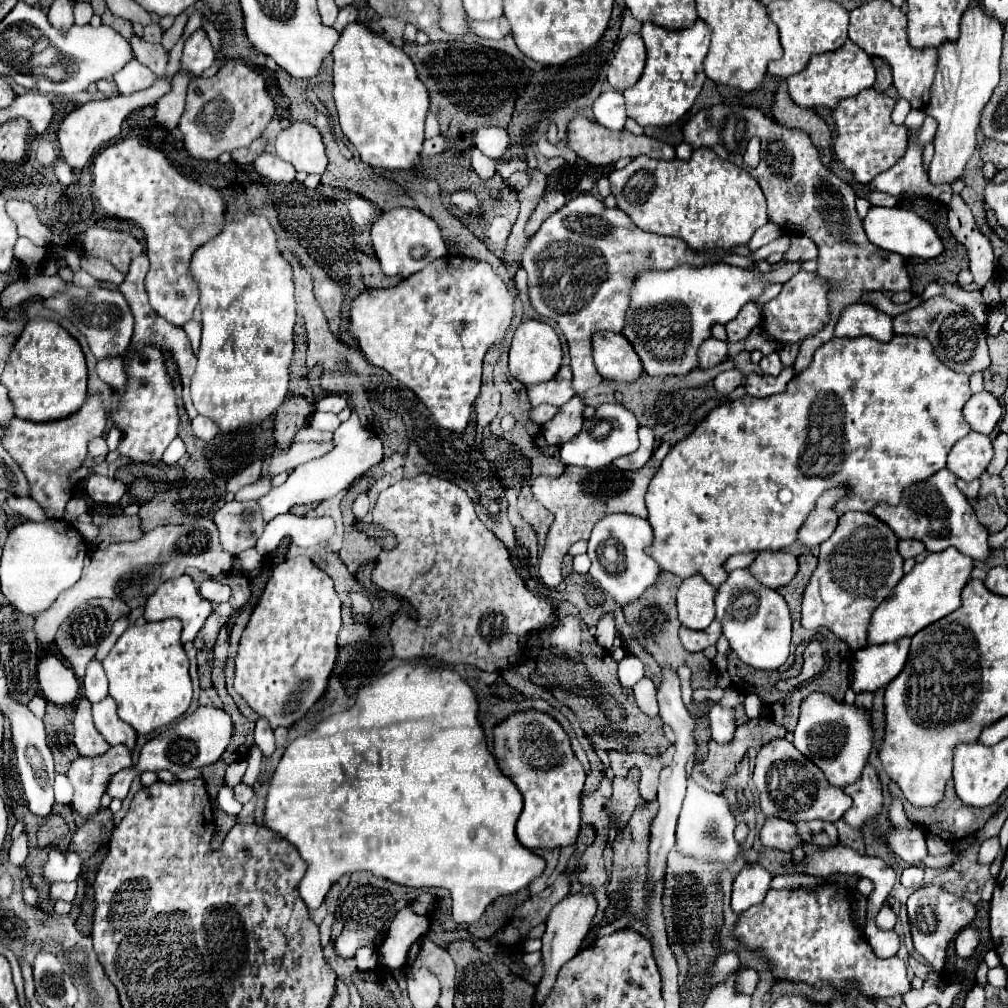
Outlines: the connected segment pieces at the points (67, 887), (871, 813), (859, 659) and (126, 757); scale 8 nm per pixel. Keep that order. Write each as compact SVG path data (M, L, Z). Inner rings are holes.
M59 881L59 883L53 883L53 885L51 885L51 897L53 897L55 901L57 901L57 899L73 901L73 899L75 899L75 893L77 893L77 881L71 881L71 883Z
M867 763L859 781L847 785L845 791L853 797L853 805L843 815L851 827L861 827L865 821L873 821L879 815L883 807L883 793L873 765Z
M901 639L899 643L883 643L867 649L859 649L855 653L853 673L851 673L851 689L855 693L875 693L891 683L903 669L909 653L911 639Z
M121 745L109 747L107 755L103 757L77 757L67 771L75 791L71 807L83 819L97 813L111 777L121 769L129 769L131 765L131 753Z

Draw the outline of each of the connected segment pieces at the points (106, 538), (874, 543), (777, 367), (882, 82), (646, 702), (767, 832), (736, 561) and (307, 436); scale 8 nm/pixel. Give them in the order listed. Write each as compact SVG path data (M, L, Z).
M93 515L93 523L99 527L99 535L93 541L93 549L107 547L119 541L135 541L143 535L139 527L139 517L127 515Z
M845 513L833 535L821 543L819 565L805 589L801 623L805 629L827 627L851 647L863 647L871 611L891 595L903 577L897 537L871 513Z
M771 353L771 355L767 355L767 357L763 357L761 359L761 363L759 363L759 367L761 367L761 373L763 375L779 375L781 373L781 369L783 369L783 365L781 365L781 359L779 359L779 355L777 353Z
M879 57L873 59L873 65L875 65L875 71L877 71L877 81L875 81L875 87L873 87L873 89L879 91L879 93L883 93L887 87L893 85L891 67L889 67L887 61L883 61L883 59L879 59Z
M643 677L635 687L635 701L639 705L639 709L649 715L649 717L657 717L659 715L659 709L657 709L657 703L655 703L655 683L647 677Z
M767 817L759 837L765 847L779 849L785 853L791 853L791 849L795 845L803 845L803 843L799 843L799 839L795 839L795 825L791 821L779 819L779 817Z
M749 551L749 553L733 555L733 559L725 563L725 571L729 573L729 571L733 571L733 569L739 569L739 567L747 567L749 563L753 563L753 561L755 561L755 557L757 557L757 551L755 551L755 553L751 553L751 551Z
M305 427L305 429L301 429L301 431L295 435L293 441L330 441L332 439L333 432L323 432L311 429L311 427Z

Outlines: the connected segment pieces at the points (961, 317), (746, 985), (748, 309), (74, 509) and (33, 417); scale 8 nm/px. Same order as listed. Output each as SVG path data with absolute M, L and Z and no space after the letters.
M945 295L931 297L929 301L893 317L893 331L897 335L927 337L931 341L933 351L939 357L939 361L957 373L971 375L977 371L981 373L989 367L989 351L987 351L983 327L975 321L975 317L971 313L963 311L963 307L949 301Z
M741 969L737 979L735 979L735 983L737 983L735 987L737 987L737 991L741 991L745 995L751 995L755 991L755 987L757 987L757 981L759 981L757 971L753 971L753 969Z
M747 303L739 311L739 315L725 325L727 335L729 335L729 343L743 341L759 323L761 323L761 309L755 303Z
M72 497L66 505L63 520L67 523L73 523L76 520L74 517L77 513L79 516L88 510L89 504L86 500L80 497Z
M41 317L31 319L7 359L1 383L9 391L17 417L27 421L65 419L77 413L87 399L87 365L83 351L59 323Z

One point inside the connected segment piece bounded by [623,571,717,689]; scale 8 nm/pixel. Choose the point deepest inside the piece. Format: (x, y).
(653, 616)

